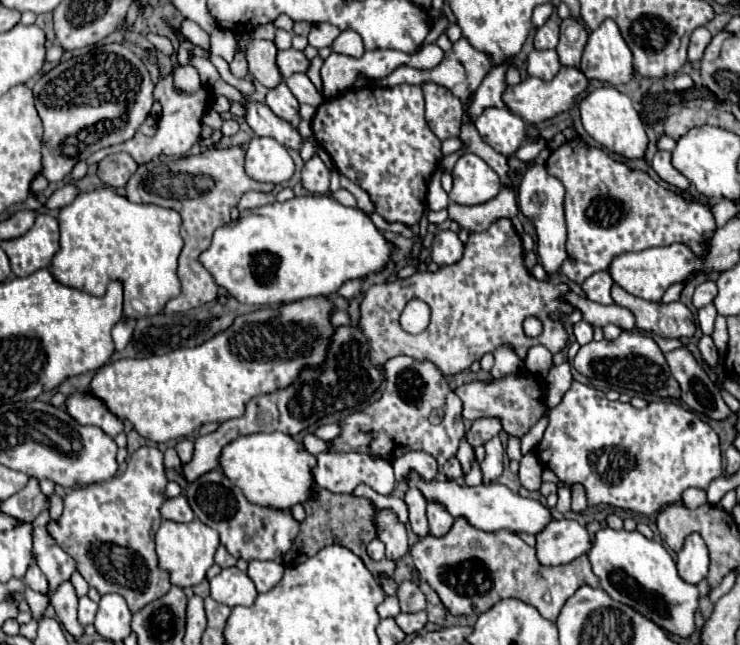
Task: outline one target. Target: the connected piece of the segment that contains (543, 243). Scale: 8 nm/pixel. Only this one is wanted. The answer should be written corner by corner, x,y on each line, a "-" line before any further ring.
532,163
524,173
518,185
518,207
528,217
528,221
536,229
536,255
544,269
554,275
558,273
562,261
568,257
564,243
566,243
566,221
564,221
564,187
562,183
552,177
544,165

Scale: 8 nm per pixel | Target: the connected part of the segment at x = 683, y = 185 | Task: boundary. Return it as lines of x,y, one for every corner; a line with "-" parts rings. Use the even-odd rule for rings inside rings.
656,151
654,159
652,159
652,169
660,175
660,179
664,179
666,183
670,183
676,189
688,189
690,181
672,167
670,163
670,151

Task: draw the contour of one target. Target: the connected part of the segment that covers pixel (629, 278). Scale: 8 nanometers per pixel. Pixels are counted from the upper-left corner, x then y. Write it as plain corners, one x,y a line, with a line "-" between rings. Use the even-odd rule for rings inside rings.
674,243
668,247
652,247
652,249
644,249
638,253
616,255
610,261
606,271
610,273
614,283
622,285
622,289
626,289
628,293
642,297
646,301
660,301
664,291
670,287
670,283
678,283
678,279
688,279
690,275
694,275
694,267
698,267
702,259
706,259
706,255
702,257
690,255
686,247
682,247
680,243

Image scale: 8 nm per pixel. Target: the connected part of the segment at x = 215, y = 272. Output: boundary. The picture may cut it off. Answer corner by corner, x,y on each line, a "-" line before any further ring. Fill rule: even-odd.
294,197
286,203
272,203
272,205
264,205
264,207
258,207
258,209
246,209
246,211
240,211
240,217
238,221
232,221
224,227
218,227
214,231
214,237
212,237
212,243
210,247
200,253
200,263
210,271
210,275
214,277
214,281
224,287
236,301
240,303
248,303
248,305
274,305
274,303
288,303
288,301
298,301
298,299
304,299
304,297
318,297
318,295
332,295
340,289
340,285
348,279
358,279
358,277
368,277
372,273
378,273
384,269
384,265
388,263
390,259
390,251
392,251
392,245
382,237
382,233
374,227
374,223
368,219
368,215
360,209
352,209
352,207
344,207
340,205
338,201
330,199
330,197

